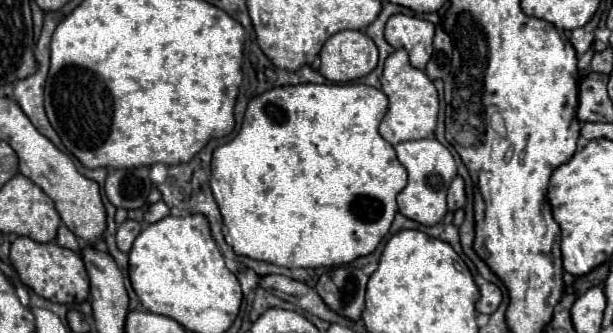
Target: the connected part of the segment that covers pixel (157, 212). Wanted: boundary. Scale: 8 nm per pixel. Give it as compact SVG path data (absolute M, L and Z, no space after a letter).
M159 200L159 202L155 202L155 204L151 204L151 206L147 208L147 212L145 212L145 222L147 222L147 224L159 222L159 220L161 220L161 218L165 218L167 214L169 214L167 204L165 204L163 200Z

